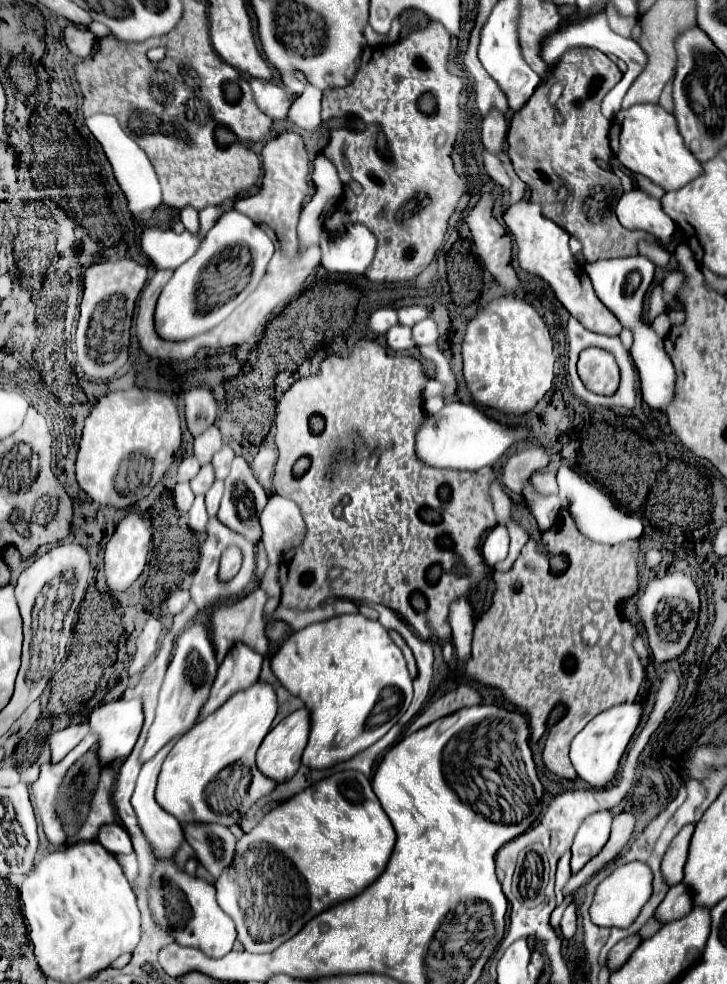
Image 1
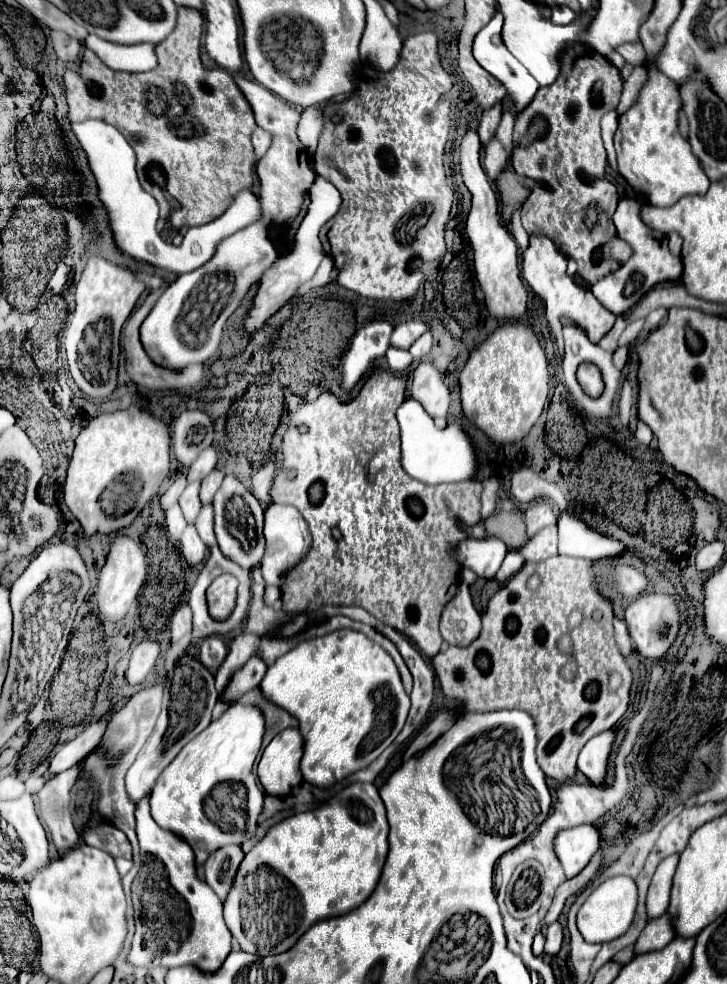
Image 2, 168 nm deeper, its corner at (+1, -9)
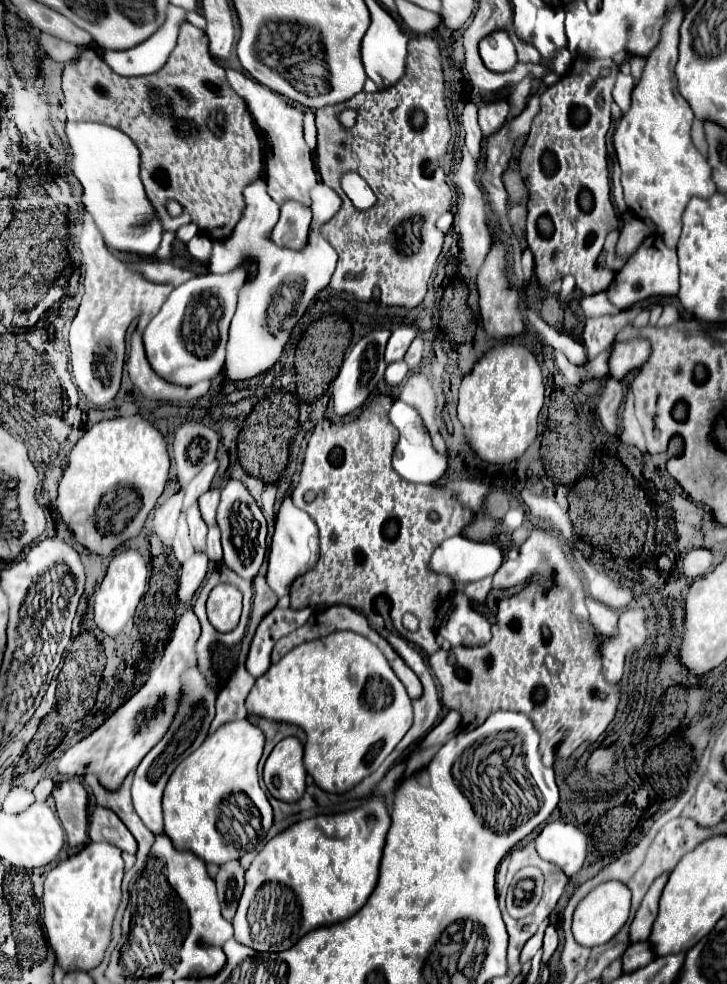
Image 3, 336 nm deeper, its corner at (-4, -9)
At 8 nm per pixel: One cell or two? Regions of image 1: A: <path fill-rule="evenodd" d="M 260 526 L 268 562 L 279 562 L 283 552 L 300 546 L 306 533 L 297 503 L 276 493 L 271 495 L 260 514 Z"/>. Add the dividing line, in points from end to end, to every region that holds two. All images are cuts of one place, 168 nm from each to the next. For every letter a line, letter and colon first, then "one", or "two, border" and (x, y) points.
A: one

